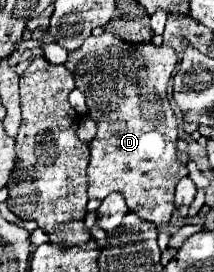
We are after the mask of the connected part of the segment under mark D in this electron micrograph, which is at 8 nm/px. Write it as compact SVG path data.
M112 34L90 36L86 42L72 50L66 60L66 68L72 72L76 86L86 94L88 114L98 124L98 134L90 144L90 164L88 164L88 198L104 198L114 190L126 196L130 212L140 218L154 222L156 226L166 226L174 212L174 192L180 179L188 175L188 170L177 156L178 124L170 108L166 86L176 68L176 52L170 46L154 48L148 44L120 42Z

